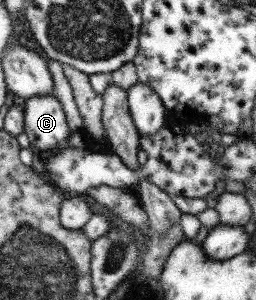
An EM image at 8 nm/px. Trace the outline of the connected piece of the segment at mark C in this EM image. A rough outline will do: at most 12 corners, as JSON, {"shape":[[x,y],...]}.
{"shape":[[60,99],[25,100],[25,133],[37,151],[68,146]]}

